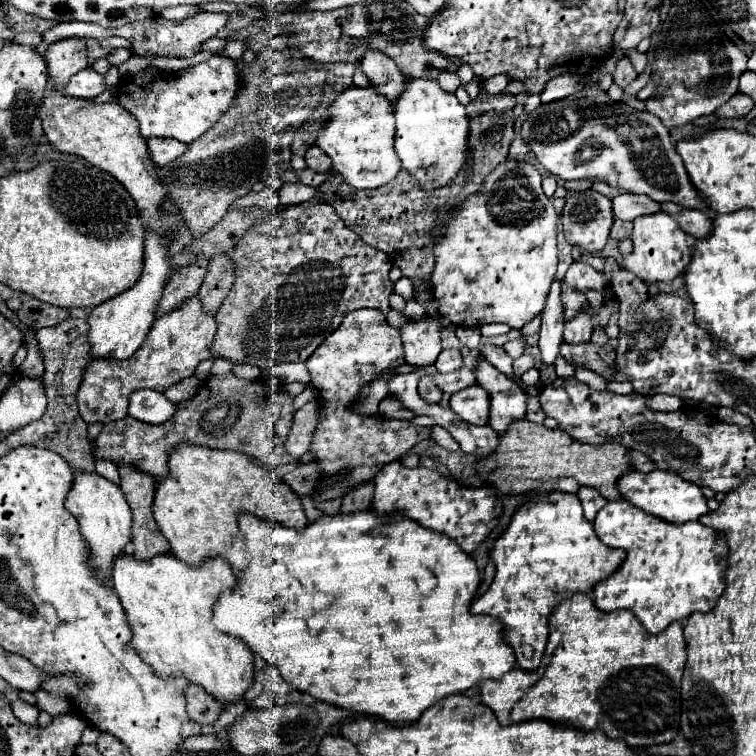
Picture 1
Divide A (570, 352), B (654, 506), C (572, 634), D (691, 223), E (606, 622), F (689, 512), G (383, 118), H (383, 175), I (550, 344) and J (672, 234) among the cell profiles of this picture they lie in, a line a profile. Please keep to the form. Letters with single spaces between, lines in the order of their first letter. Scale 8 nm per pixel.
A
B F
C E
D
G H
I
J

